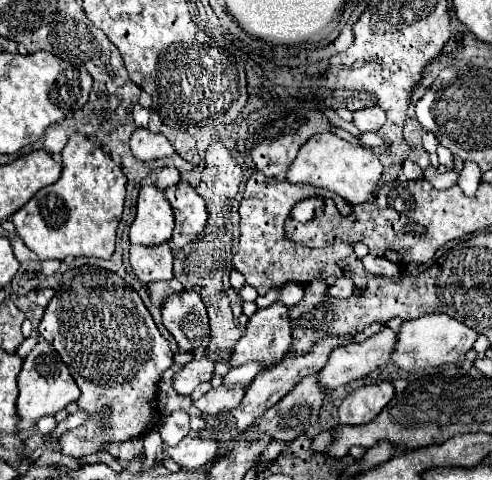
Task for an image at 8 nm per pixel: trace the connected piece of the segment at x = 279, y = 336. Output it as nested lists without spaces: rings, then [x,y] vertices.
[[[279,301],[265,307],[265,309],[257,309],[247,323],[245,335],[235,345],[229,363],[233,367],[239,367],[239,365],[249,363],[249,361],[259,361],[259,363],[263,363],[263,367],[275,365],[275,361],[279,361],[279,357],[283,357],[283,353],[287,353],[287,349],[291,349],[291,327],[289,327],[287,315],[289,315],[287,307]]]

